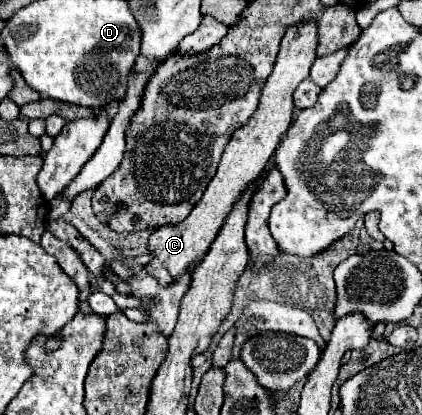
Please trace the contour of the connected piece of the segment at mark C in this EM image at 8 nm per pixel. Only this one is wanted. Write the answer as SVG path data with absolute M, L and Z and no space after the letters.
M304 21L296 23L286 29L286 35L282 37L280 51L274 63L274 71L266 79L262 91L260 91L260 103L258 109L252 113L252 117L234 131L230 143L226 145L218 171L214 179L208 183L202 199L196 203L192 213L176 223L176 225L162 225L152 233L150 243L150 253L154 259L146 265L152 277L156 277L162 285L172 283L176 277L188 271L190 265L194 265L198 259L206 255L210 249L212 241L216 239L220 227L224 225L226 217L234 209L234 203L238 197L246 191L248 185L260 179L264 173L268 161L272 159L282 135L288 131L292 123L292 113L294 113L294 103L292 103L292 93L310 75L310 67L316 59L316 45L318 45L318 29L316 21Z

